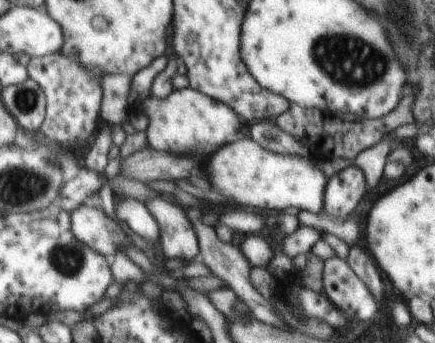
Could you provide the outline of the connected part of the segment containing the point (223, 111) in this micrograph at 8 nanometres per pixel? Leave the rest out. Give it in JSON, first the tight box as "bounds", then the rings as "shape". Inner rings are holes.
{"bounds":[142,88,240,172],"shape":[[[182,88],[170,92],[166,100],[158,98],[148,98],[142,108],[150,116],[150,130],[146,136],[150,138],[150,146],[157,152],[169,153],[176,157],[187,157],[196,159],[198,166],[208,172],[210,161],[213,155],[222,147],[222,144],[228,143],[228,138],[234,136],[240,130],[240,120],[232,112],[232,108],[224,106],[224,103],[217,102],[210,98],[207,92],[198,92]]]}

